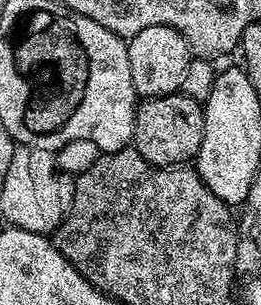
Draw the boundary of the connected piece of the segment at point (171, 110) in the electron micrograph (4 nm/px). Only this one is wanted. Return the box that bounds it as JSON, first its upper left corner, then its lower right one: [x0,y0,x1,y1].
[132,92,204,165]

